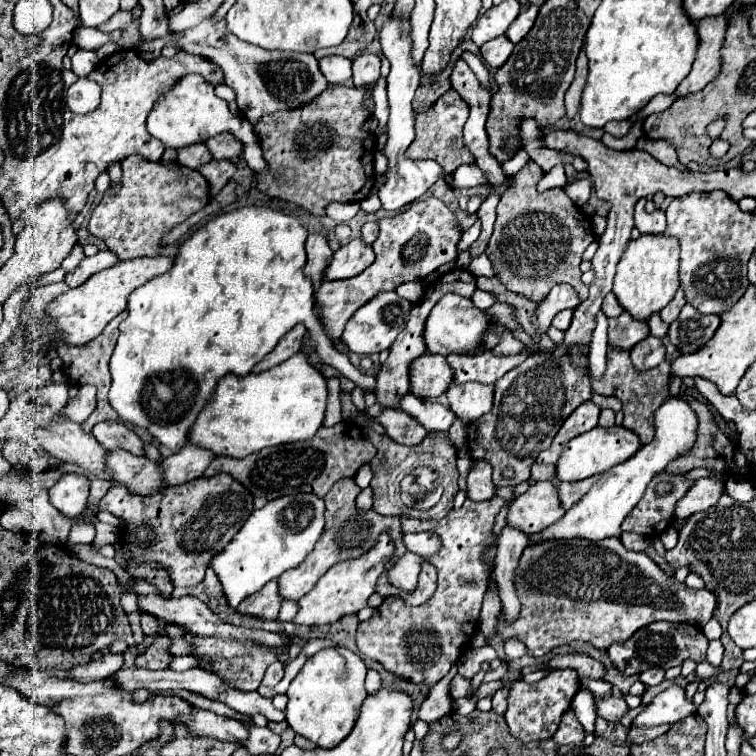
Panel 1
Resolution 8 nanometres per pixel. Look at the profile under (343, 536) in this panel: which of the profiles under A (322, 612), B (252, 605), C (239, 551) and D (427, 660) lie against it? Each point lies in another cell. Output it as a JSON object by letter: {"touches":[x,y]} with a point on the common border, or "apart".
{"A":{"touches":[353,557]},"B":{"touches":[278,589]},"C":{"touches":[316,541]},"D":{"touches":[401,524]}}

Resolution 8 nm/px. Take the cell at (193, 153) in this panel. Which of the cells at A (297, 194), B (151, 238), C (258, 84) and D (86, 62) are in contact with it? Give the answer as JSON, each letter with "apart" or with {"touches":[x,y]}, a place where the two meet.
{"A":"apart","B":{"touches":[186,166]},"C":"apart","D":"apart"}

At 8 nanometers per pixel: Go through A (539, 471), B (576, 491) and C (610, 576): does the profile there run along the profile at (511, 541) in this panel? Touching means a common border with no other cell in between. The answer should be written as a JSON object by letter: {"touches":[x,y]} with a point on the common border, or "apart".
{"A":"apart","B":"apart","C":{"touches":[514,588]}}

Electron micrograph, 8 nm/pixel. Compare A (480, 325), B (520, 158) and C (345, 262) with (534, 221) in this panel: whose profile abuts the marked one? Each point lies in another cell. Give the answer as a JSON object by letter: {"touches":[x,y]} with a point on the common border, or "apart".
{"A":"apart","B":{"touches":[519,170]},"C":"apart"}

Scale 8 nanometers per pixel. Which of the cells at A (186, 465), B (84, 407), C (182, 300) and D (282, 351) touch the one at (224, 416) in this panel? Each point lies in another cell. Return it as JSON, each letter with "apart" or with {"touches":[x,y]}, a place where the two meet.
{"A":{"touches":[203,447]},"B":"apart","C":{"touches":[213,396]},"D":{"touches":[278,363]}}

